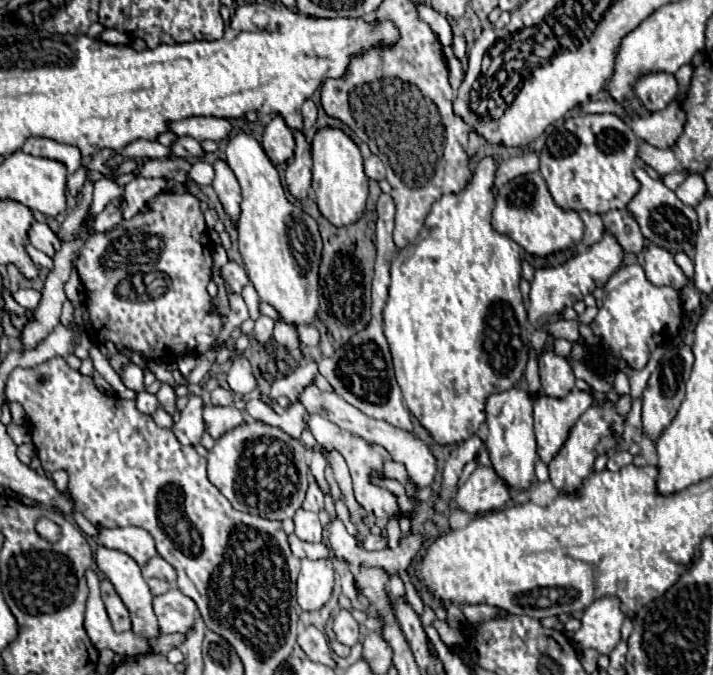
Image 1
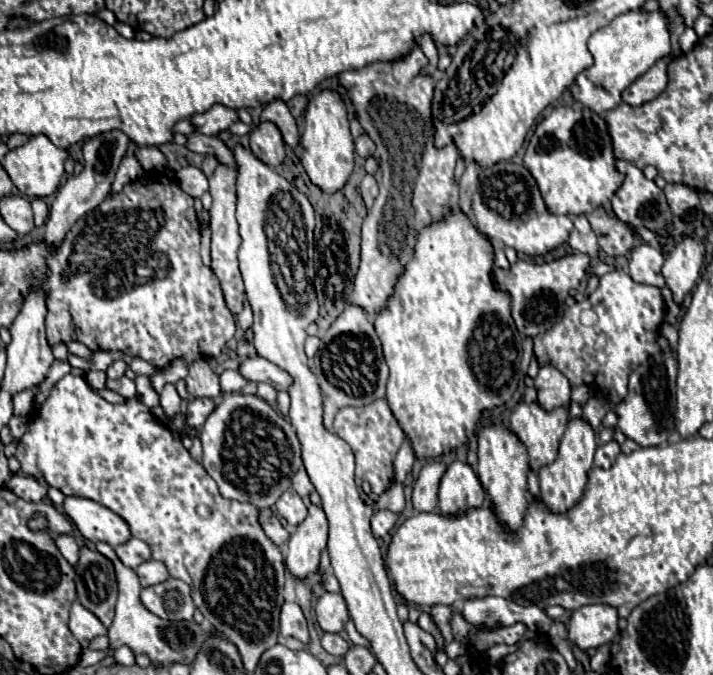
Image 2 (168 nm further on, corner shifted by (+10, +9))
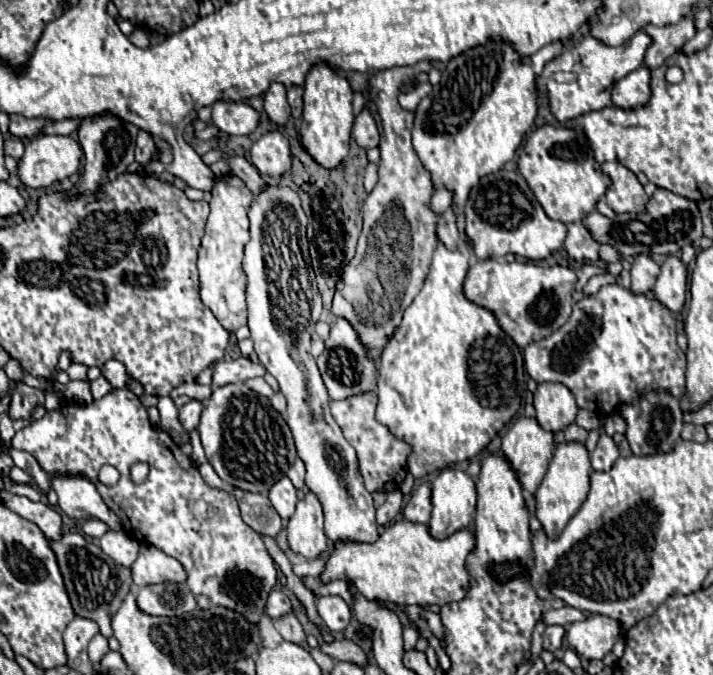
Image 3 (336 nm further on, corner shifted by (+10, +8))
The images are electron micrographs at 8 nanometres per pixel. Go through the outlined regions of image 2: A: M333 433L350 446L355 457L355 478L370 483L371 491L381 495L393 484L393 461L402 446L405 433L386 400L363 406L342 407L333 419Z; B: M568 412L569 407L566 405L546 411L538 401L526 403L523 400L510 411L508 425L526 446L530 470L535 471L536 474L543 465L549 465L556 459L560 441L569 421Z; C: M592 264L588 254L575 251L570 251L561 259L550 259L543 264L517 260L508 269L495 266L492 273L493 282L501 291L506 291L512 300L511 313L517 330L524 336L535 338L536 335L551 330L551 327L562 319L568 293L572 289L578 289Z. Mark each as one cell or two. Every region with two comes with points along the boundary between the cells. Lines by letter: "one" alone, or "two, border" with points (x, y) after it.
A: one
B: one
C: one

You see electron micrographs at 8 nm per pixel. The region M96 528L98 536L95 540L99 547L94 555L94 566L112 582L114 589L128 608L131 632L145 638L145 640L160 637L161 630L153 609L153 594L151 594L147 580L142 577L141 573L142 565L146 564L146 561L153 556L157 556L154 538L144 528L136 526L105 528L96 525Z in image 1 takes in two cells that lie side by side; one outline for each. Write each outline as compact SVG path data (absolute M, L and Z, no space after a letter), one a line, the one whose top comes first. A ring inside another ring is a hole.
M96 525L98 536L95 540L99 546L120 550L142 567L153 556L157 556L155 541L144 528L125 526L119 528L105 528Z
M99 546L95 553L94 566L102 572L105 578L112 582L114 589L120 595L126 608L128 608L131 619L131 632L145 638L145 640L160 637L161 630L153 609L153 594L151 594L147 580L142 577L141 566L128 554L120 552L120 550L111 550L111 548Z

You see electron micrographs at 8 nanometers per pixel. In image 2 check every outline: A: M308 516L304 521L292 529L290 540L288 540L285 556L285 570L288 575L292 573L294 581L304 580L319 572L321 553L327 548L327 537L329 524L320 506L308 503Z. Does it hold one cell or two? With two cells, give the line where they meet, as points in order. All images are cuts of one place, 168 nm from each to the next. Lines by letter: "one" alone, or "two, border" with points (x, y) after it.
A: one

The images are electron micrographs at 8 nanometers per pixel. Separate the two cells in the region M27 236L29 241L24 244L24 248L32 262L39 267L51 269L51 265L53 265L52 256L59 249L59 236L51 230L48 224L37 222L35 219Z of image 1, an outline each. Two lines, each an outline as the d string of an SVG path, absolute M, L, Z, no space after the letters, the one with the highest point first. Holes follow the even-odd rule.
M34 219L27 236L30 244L38 248L41 252L44 252L47 256L54 256L55 251L59 249L59 236L51 230L48 224L44 224L44 222L37 222Z
M30 241L24 244L24 248L26 249L26 253L28 253L28 256L30 256L30 259L32 259L34 264L37 264L39 267L51 269L51 265L53 265L52 257L47 256L44 254L44 252L38 250L38 248L32 246Z

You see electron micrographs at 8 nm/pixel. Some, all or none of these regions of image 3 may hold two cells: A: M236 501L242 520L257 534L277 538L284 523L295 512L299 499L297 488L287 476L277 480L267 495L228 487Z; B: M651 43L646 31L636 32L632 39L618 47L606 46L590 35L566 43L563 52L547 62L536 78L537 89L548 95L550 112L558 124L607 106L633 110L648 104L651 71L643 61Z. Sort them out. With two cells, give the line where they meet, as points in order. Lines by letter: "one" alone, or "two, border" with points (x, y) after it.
A: two, border (267, 495), (271, 506), (284, 522)
B: two, border (643, 65), (630, 71), (610, 87), (612, 104)

